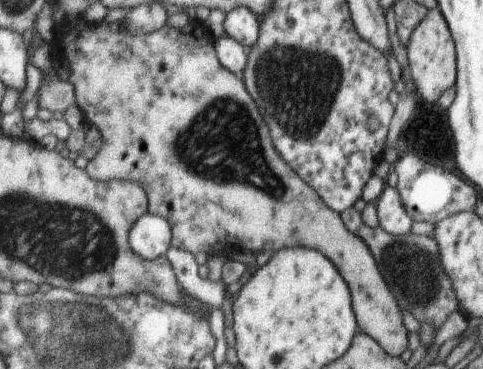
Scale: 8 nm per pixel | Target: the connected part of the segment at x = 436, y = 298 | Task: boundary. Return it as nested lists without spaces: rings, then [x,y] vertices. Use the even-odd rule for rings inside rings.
[[[354,207],[342,212],[341,219],[345,221],[350,232],[356,233],[368,245],[376,257],[382,276],[398,297],[399,307],[406,309],[416,321],[434,323],[434,327],[440,328],[454,311],[466,316],[452,280],[442,268],[440,245],[436,240],[424,235],[390,235],[382,227],[370,228]]]

